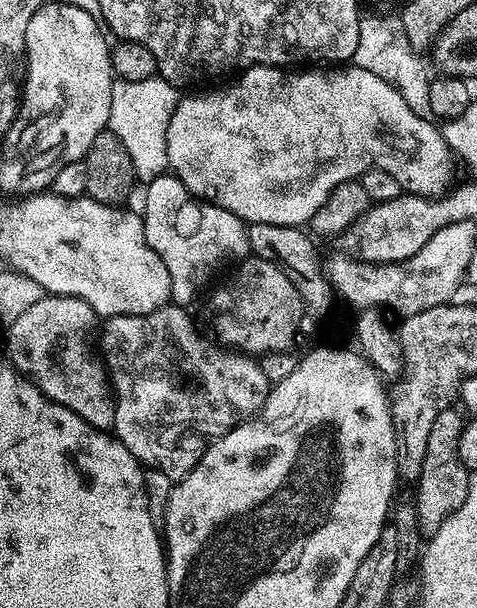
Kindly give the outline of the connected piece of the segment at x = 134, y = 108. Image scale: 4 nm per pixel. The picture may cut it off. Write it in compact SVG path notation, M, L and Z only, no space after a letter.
M160 76L130 82L117 80L113 83L108 129L119 136L119 140L123 140L123 148L127 148L131 156L133 173L138 183L148 184L166 173L169 164L167 124L171 124L171 116L178 101L178 87Z

